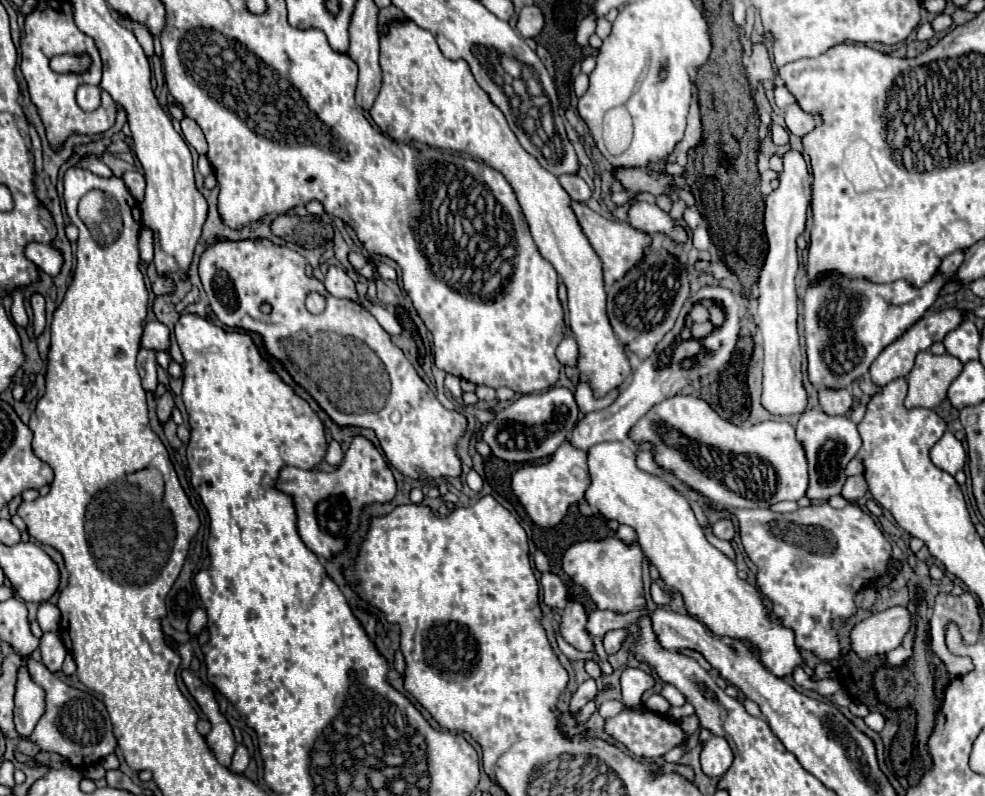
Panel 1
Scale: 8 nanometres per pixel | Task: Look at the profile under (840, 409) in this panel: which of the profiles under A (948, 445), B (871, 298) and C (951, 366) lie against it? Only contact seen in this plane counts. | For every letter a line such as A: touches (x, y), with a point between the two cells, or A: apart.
A: apart
B: touches (834, 388)
C: apart

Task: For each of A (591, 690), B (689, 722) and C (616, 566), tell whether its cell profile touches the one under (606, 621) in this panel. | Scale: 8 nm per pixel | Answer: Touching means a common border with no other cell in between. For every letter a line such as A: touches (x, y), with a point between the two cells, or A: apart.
A: apart
B: apart
C: touches (620, 611)

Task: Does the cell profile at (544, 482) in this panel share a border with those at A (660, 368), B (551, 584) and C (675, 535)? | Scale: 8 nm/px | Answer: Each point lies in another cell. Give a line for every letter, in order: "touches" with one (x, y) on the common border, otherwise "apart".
A: touches (575, 446)
B: apart
C: touches (588, 474)

